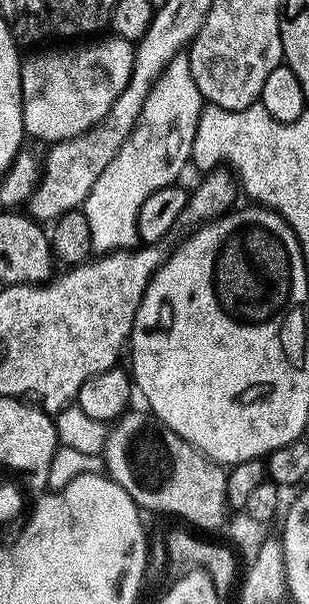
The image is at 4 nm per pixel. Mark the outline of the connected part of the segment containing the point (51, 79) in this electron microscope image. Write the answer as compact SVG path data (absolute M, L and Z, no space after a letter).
M107 36L88 40L85 46L80 44L64 44L61 50L48 50L40 48L37 54L23 59L20 64L20 83L22 84L22 120L24 132L29 139L37 138L43 144L61 142L67 138L78 136L86 132L94 124L98 124L110 112L114 100L122 96L126 84L132 75L136 51L133 43L124 38Z

